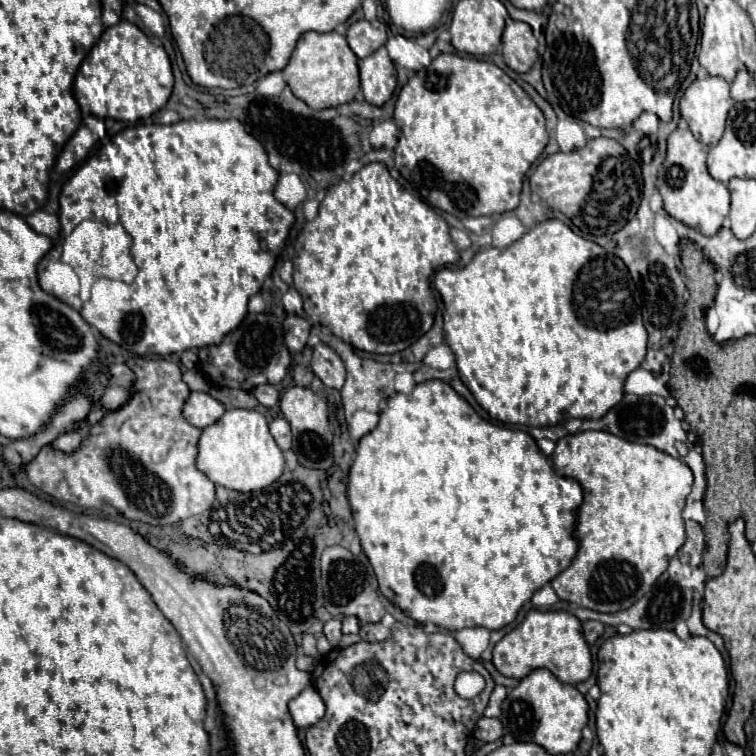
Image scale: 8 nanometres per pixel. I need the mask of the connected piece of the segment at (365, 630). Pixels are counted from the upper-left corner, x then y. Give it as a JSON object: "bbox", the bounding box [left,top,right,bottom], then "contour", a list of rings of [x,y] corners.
{"bbox":[359,622,391,642],"contour":[[[377,622],[377,624],[363,624],[361,630],[359,630],[359,636],[361,636],[361,640],[377,642],[377,640],[389,638],[391,636],[391,630],[385,628],[381,622]]]}

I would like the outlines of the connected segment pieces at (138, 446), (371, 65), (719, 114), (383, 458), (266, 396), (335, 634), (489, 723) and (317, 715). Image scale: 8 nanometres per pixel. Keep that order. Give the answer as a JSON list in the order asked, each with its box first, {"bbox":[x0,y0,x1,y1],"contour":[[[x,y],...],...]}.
[{"bbox":[27,356,215,526],"contour":[[[141,356],[129,358],[127,366],[135,374],[135,384],[131,388],[129,402],[105,414],[97,424],[93,424],[87,432],[87,438],[83,438],[77,450],[67,454],[47,444],[27,464],[27,476],[31,484],[35,484],[59,502],[71,502],[79,508],[101,510],[103,514],[113,518],[123,516],[127,520],[141,520],[153,526],[175,524],[183,518],[209,510],[215,502],[215,486],[195,466],[197,440],[201,430],[193,428],[181,416],[181,404],[185,404],[191,392],[189,386],[183,382],[181,368],[169,360],[153,360]]]},{"bbox":[359,48,397,106],"contour":[[[379,48],[365,60],[359,60],[359,72],[365,100],[375,106],[385,104],[397,86],[397,70],[387,50]]]},{"bbox":[679,76,731,146],"contour":[[[713,76],[695,80],[679,100],[679,110],[689,130],[707,146],[715,146],[721,140],[731,106],[729,84]]]},{"bbox":[347,380,583,630],"contour":[[[427,380],[413,388],[409,396],[395,394],[387,400],[387,408],[379,412],[379,424],[375,430],[365,434],[355,450],[355,460],[349,470],[347,498],[355,520],[355,530],[361,540],[363,552],[367,554],[381,594],[401,608],[409,618],[419,624],[433,622],[445,630],[459,630],[467,626],[483,626],[489,630],[499,630],[517,618],[519,608],[533,596],[535,590],[549,584],[557,574],[561,574],[573,560],[577,552],[577,540],[573,538],[577,510],[583,502],[581,484],[573,478],[561,478],[551,468],[547,456],[539,454],[535,440],[521,430],[511,430],[505,426],[491,424],[483,420],[453,388],[441,380]]]},{"bbox":[253,384,279,406],"contour":[[[271,384],[257,386],[257,388],[253,390],[253,394],[255,394],[257,402],[263,404],[263,406],[275,406],[275,404],[279,402],[279,392],[277,392]]]},{"bbox":[323,618,341,646],"contour":[[[331,618],[329,622],[325,622],[323,634],[327,636],[327,640],[329,640],[333,646],[337,646],[337,642],[339,642],[339,638],[341,638],[341,620],[339,620],[339,618]]]},{"bbox":[473,718,501,742],"contour":[[[479,718],[473,730],[473,736],[479,742],[493,742],[497,738],[501,738],[501,722],[497,718]]]},{"bbox":[289,686,325,730],"contour":[[[307,686],[297,698],[289,702],[289,712],[291,712],[293,724],[301,730],[307,730],[323,718],[325,704],[317,694],[317,690],[313,686]]]}]

